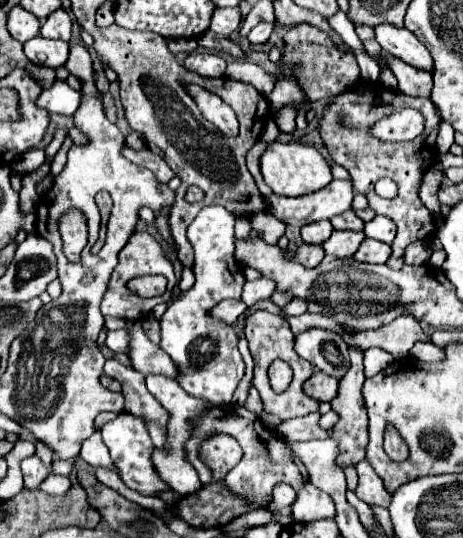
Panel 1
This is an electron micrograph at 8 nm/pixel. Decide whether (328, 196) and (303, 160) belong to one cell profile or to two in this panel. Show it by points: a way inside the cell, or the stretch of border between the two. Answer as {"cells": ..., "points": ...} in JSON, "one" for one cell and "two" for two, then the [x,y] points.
{"cells":"two","points":[[273,193],[285,197],[300,197],[301,195],[320,191],[323,187],[329,185],[334,178]]}

